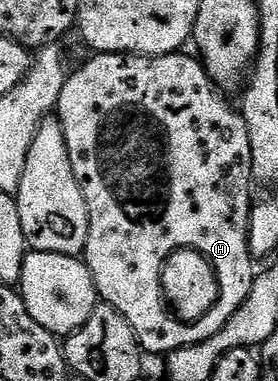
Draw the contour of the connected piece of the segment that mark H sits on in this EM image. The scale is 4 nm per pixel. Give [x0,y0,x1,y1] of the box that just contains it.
[55,54,255,357]

